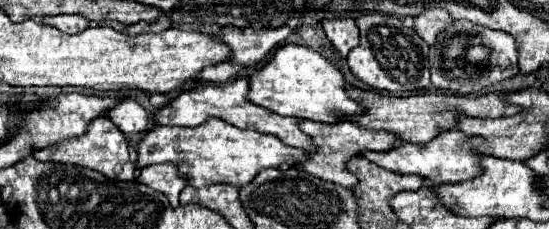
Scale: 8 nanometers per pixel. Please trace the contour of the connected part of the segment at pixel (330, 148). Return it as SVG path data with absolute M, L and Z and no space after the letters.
M303 121L301 123L301 129L313 137L317 149L311 151L311 159L301 163L299 169L303 171L309 171L309 175L315 175L323 181L331 181L331 183L337 183L337 185L343 185L343 187L355 187L359 181L357 177L347 169L347 163L349 159L353 157L361 157L363 151L367 149L381 149L381 151L391 151L393 147L401 145L401 137L395 135L395 133L389 133L389 131L369 131L369 129L363 129L351 121L341 121L341 123L335 123L335 125L329 125L329 123L313 123L313 121Z

